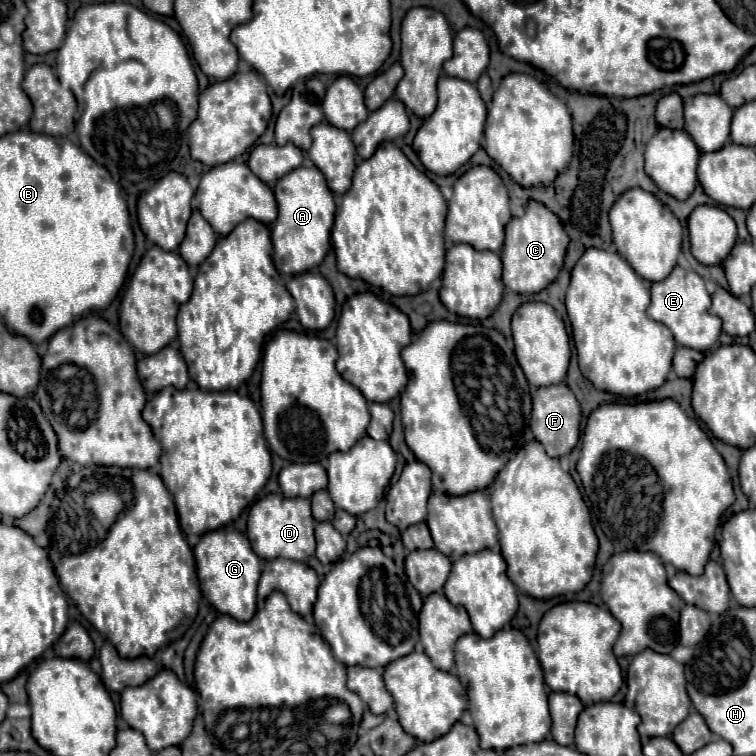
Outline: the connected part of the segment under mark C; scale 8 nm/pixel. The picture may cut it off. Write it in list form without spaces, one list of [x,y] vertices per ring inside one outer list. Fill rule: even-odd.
[[[528,203],[524,217],[514,217],[506,225],[506,241],[500,251],[504,265],[504,285],[520,295],[540,293],[560,273],[568,247],[568,235],[562,223],[542,203]]]

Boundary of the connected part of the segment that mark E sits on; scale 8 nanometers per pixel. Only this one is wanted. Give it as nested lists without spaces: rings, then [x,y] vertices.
[[[674,267],[672,275],[668,275],[668,279],[664,279],[660,283],[652,283],[652,303],[648,307],[648,315],[654,321],[664,323],[674,333],[674,339],[678,345],[690,347],[696,351],[708,351],[718,343],[718,337],[722,331],[720,319],[716,315],[708,313],[710,305],[712,305],[712,301],[706,291],[704,279],[694,271]]]

